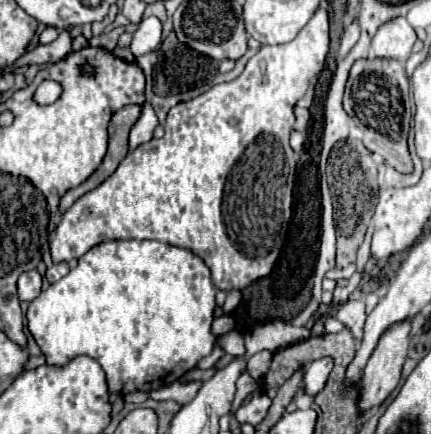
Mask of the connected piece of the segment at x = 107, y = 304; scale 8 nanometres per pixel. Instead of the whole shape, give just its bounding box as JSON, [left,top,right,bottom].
[26,241,217,395]

